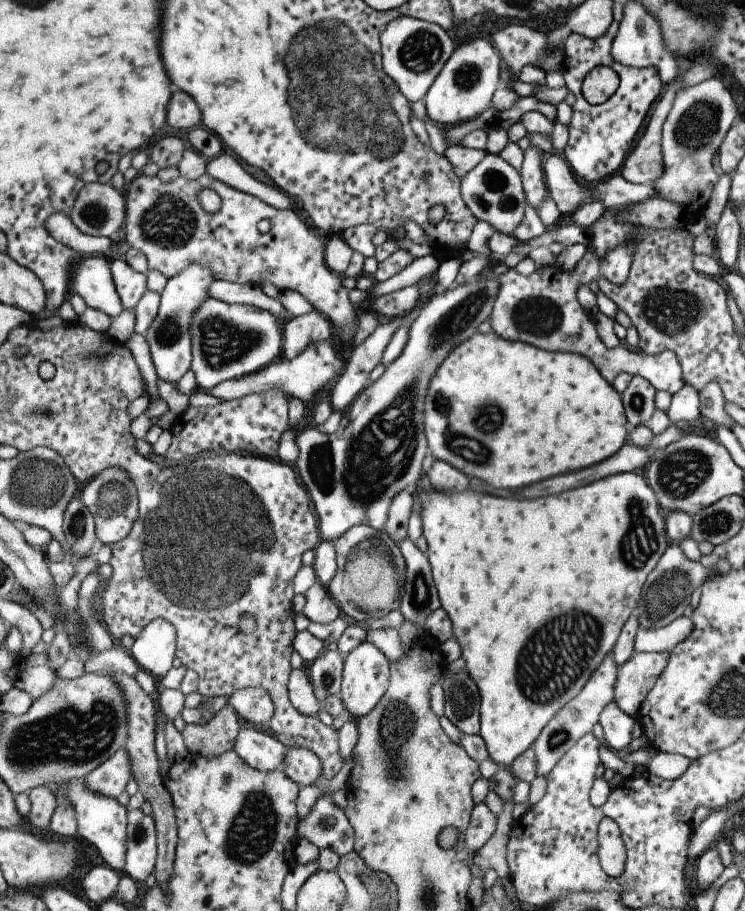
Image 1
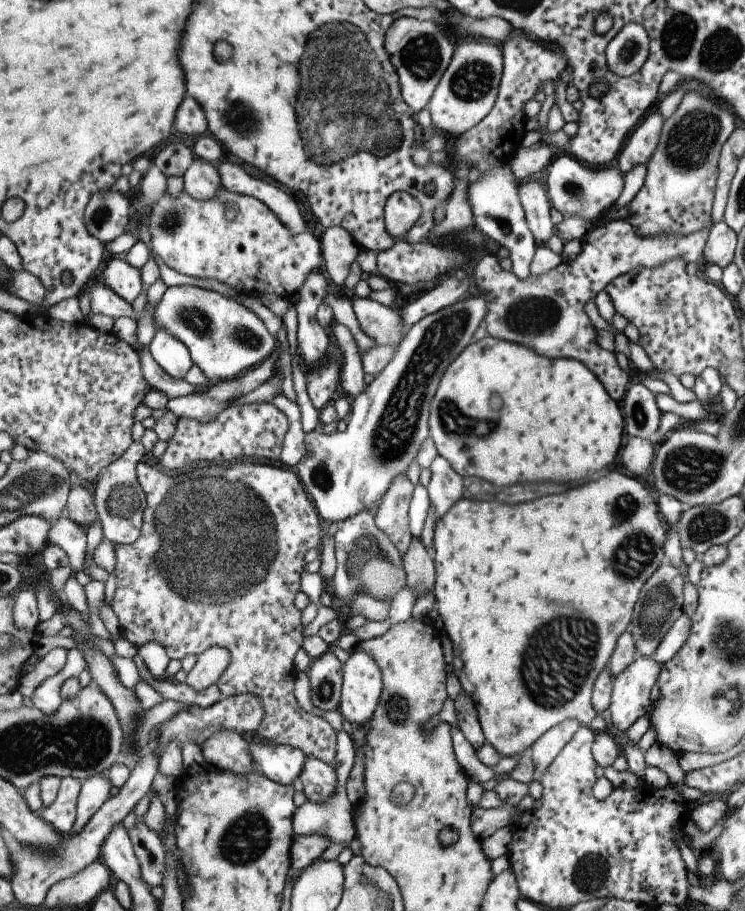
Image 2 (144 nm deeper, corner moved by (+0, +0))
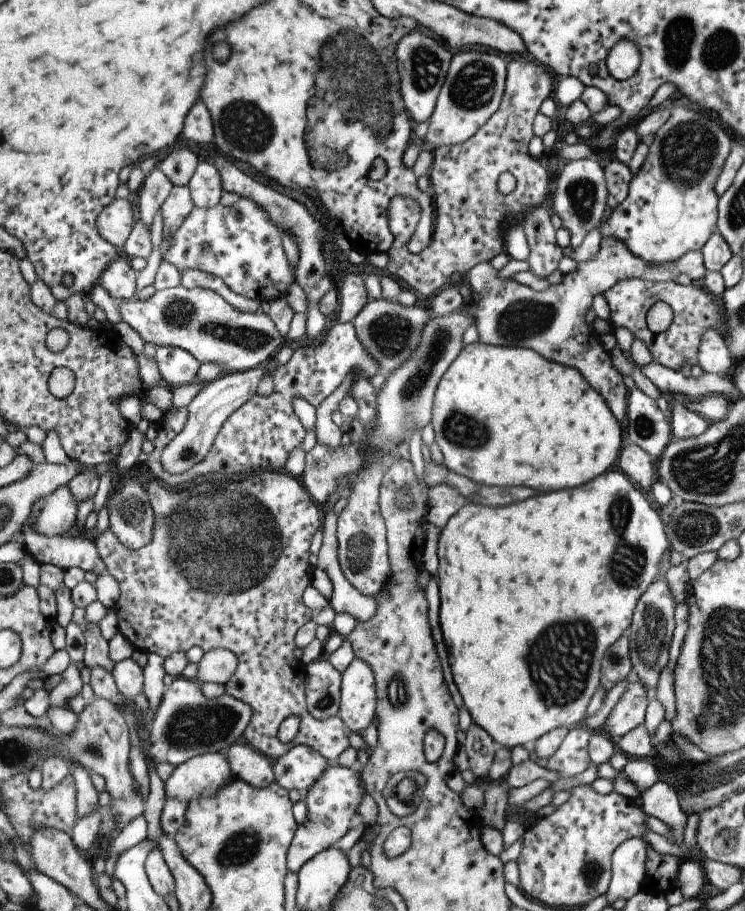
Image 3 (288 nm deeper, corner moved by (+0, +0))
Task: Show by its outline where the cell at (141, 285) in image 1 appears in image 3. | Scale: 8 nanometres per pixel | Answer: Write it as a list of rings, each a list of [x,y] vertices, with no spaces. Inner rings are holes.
[[[127,260],[113,262],[99,282],[119,302],[131,302],[139,294],[139,272]]]

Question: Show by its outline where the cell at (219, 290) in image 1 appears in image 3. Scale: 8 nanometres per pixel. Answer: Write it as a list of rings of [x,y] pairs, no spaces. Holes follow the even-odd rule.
[[[157,166],[151,176],[147,176],[143,188],[139,190],[139,210],[141,210],[141,220],[147,222],[147,226],[151,228],[155,222],[157,212],[165,206],[167,198],[171,196],[175,184],[171,182],[171,178]]]

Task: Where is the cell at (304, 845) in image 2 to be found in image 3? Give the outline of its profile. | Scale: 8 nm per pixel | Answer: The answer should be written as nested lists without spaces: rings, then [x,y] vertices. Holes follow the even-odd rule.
[[[333,764],[325,776],[313,786],[305,802],[309,804],[309,820],[299,826],[297,838],[293,840],[293,846],[289,850],[289,870],[299,872],[305,868],[305,864],[317,854],[337,846],[351,830],[353,830],[353,820],[357,816],[357,810],[363,802],[363,798],[369,794],[367,782],[357,768],[343,768],[341,764]]]

